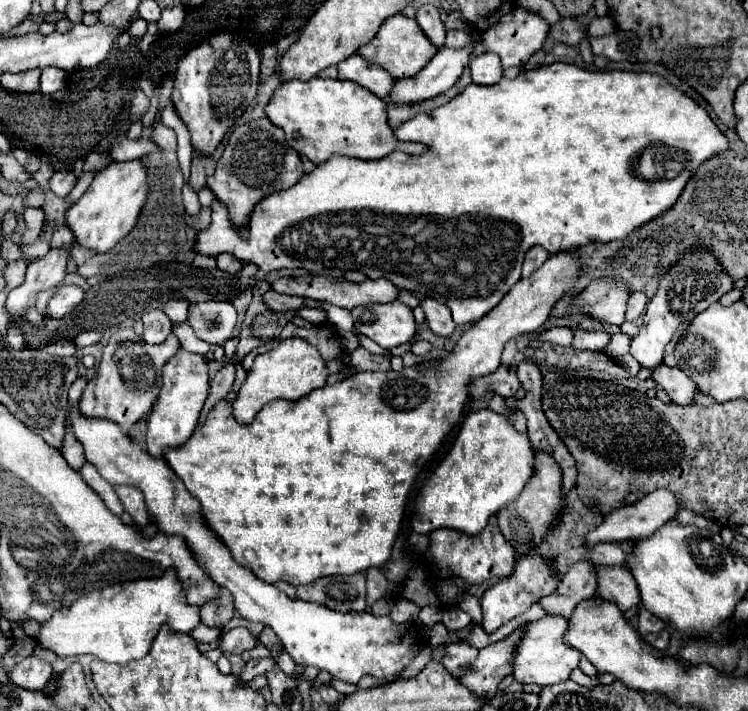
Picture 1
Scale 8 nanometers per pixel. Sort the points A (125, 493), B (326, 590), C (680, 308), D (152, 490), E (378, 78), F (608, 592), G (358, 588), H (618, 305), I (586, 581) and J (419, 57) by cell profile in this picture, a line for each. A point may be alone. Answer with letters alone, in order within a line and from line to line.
A
B G
C
D
E
F
H
I
J

